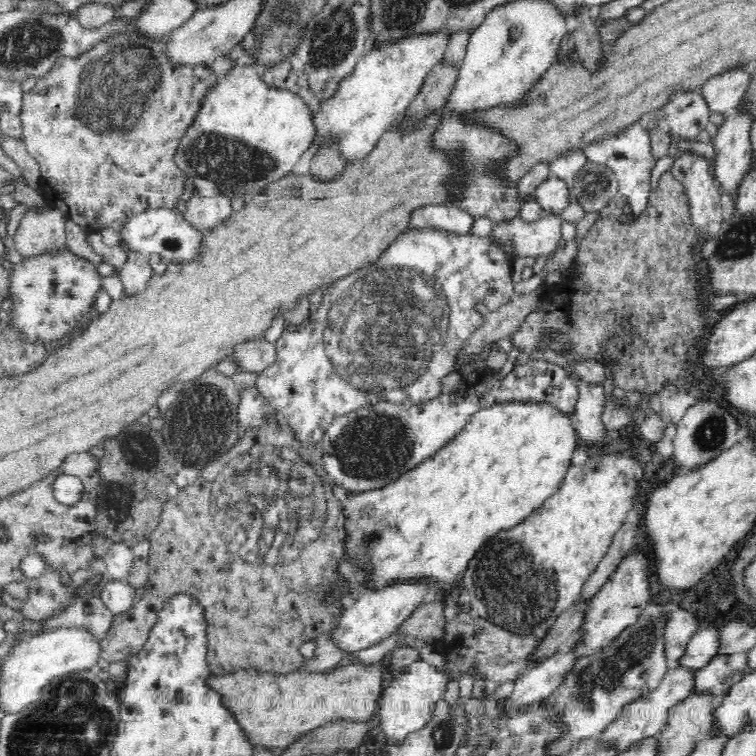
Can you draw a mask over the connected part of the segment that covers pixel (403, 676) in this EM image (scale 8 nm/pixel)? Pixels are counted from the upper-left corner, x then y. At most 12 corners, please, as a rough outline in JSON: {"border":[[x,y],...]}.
{"border":[[410,664],[378,702],[386,740],[400,746],[422,730],[450,679]]}

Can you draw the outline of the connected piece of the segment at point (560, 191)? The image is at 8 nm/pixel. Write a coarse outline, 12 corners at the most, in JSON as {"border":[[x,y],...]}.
{"border":[[544,180],[533,193],[548,215],[571,203],[568,184]]}

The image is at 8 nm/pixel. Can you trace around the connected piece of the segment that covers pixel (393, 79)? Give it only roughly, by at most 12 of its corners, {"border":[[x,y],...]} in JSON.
{"border":[[446,29],[372,44],[314,111],[360,160],[444,58]]}

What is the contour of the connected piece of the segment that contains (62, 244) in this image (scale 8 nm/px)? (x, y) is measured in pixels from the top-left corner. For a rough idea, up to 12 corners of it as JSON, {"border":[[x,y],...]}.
{"border":[[46,205],[13,235],[25,259],[66,252],[67,217]]}

